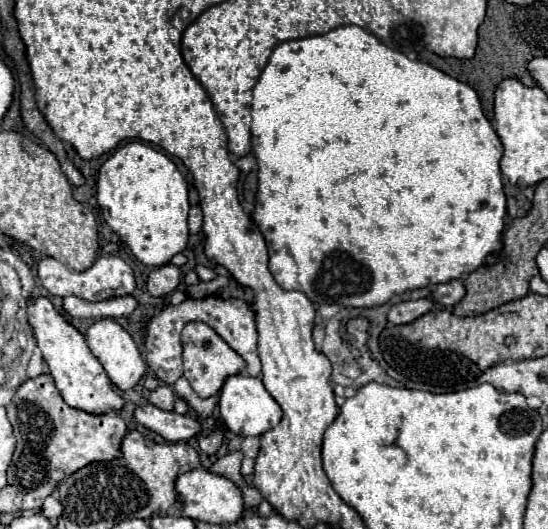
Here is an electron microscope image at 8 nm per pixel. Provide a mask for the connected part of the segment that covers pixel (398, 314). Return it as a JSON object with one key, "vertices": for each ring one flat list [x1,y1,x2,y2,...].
{"vertices":[[417,299,417,301,405,301,399,305,393,305,387,313,387,319,393,325,407,325,415,319,419,319,421,315,425,315,429,309,433,307,431,299]]}

